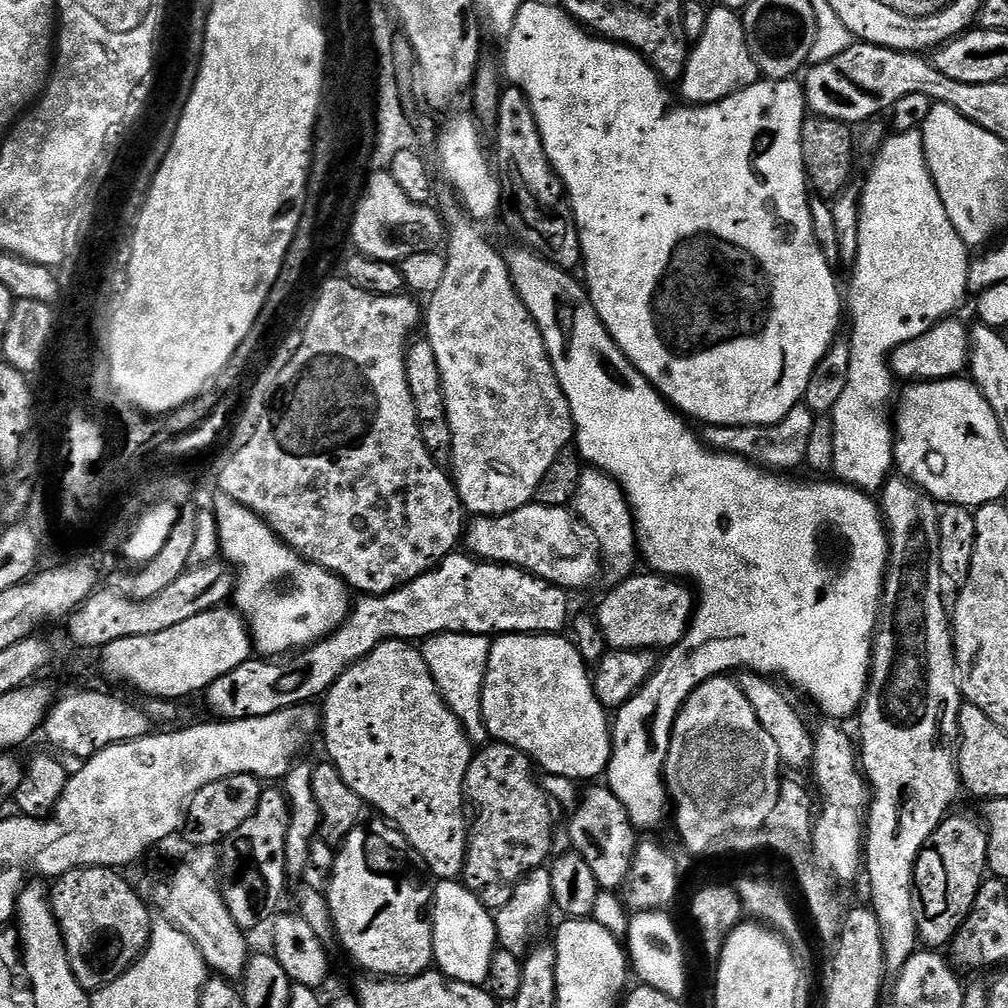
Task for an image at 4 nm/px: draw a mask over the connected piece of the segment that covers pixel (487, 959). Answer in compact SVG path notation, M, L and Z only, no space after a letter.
M444 878L431 893L432 950L434 964L449 980L483 985L490 974L492 956L498 950L493 913L469 888L454 878Z

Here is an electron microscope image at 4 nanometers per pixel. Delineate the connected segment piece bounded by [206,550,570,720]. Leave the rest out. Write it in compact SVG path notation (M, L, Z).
M457 550L441 564L434 565L426 574L414 578L414 582L403 584L401 588L395 588L382 596L361 595L360 601L351 605L343 624L325 640L320 640L279 662L272 658L249 658L242 666L230 670L230 674L222 674L222 678L218 678L206 690L208 708L216 715L213 717L220 720L245 720L269 716L301 702L312 702L315 696L323 697L347 668L369 656L383 640L423 642L429 636L445 634L485 638L492 638L497 634L560 634L565 631L563 628L567 629L570 624L568 596L569 593L559 585L552 584L526 569L512 564L477 559L471 554Z

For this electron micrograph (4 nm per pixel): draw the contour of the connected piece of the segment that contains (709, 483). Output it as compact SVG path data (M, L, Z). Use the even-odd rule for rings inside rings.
M518 247L520 248L514 249L512 253L507 253L508 269L512 271L516 292L540 328L548 357L552 360L552 368L556 371L558 382L568 399L574 425L574 447L579 452L581 461L587 462L593 469L608 473L620 485L624 495L628 497L628 505L632 508L636 526L638 552L643 563L645 560L652 567L649 569L653 573L679 578L684 582L691 581L698 593L698 603L692 614L692 622L688 625L688 633L663 653L662 659L657 663L656 670L649 680L621 708L615 709L614 719L610 724L612 757L606 773L607 787L612 789L618 802L622 802L626 814L632 819L633 828L637 830L656 828L664 820L664 809L667 807L669 809L670 806L668 785L664 783L664 763L670 750L672 727L678 718L681 706L690 698L692 691L698 686L702 686L711 676L731 673L731 668L736 667L736 669L759 672L760 675L769 678L785 676L790 683L797 684L806 695L813 696L820 703L821 710L828 715L825 717L840 718L836 716L855 717L857 715L858 709L864 703L864 694L868 690L868 681L872 670L872 641L876 635L876 625L880 618L884 598L884 578L888 570L890 541L884 522L884 513L881 505L877 501L875 504L872 501L875 499L860 488L851 488L850 485L843 482L803 484L800 480L787 480L784 477L787 475L762 468L759 464L753 464L751 460L745 460L743 456L732 456L728 452L716 452L713 448L708 447L697 433L696 436L692 433L691 426L693 427L693 425L681 413L677 412L660 395L660 391L624 357L624 352L616 345L612 335L600 321L596 307L588 298L585 285L581 281L579 284L572 277L575 275L571 271L551 264L543 256L533 252L531 248Z

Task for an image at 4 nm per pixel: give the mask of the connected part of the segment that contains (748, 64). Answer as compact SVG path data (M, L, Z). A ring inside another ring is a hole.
M713 7L709 11L702 38L691 45L688 64L678 81L680 92L684 95L681 97L693 106L716 104L719 100L725 100L736 92L749 88L761 76L761 70L752 56L752 48L747 42L743 19L733 9Z

